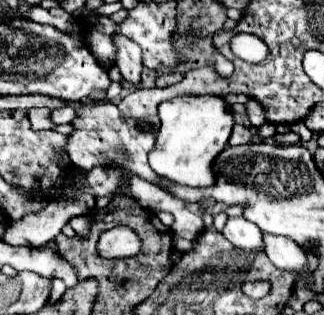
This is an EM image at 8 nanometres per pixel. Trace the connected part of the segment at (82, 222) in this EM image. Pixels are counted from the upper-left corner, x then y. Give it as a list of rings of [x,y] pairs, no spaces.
[[[94,212],[88,213],[86,215],[74,217],[74,219],[70,219],[68,224],[74,229],[76,234],[81,237],[87,237],[88,231],[90,231],[90,223],[94,219]]]

